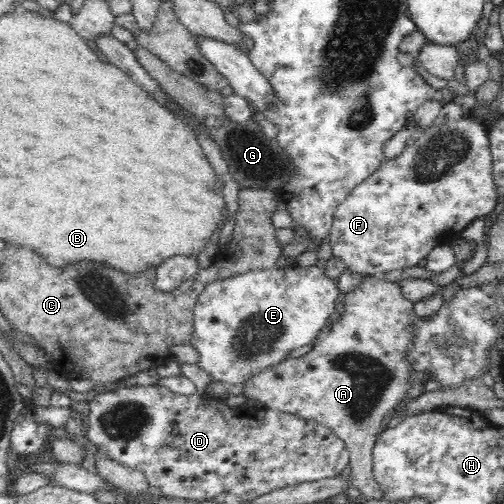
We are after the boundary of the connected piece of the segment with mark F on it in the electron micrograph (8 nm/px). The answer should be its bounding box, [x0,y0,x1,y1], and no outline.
[328,115,499,277]

